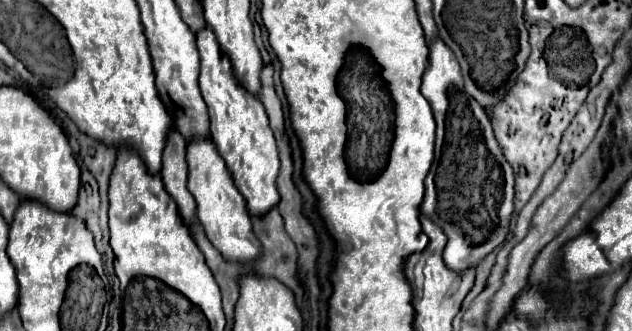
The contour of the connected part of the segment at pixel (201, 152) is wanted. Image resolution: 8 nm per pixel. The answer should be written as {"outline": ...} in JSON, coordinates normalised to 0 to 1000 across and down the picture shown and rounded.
{"outline":[[[307,414],[297,426],[294,450],[297,486],[297,577],[310,601],[310,656],[320,674],[326,716],[335,740],[358,776],[370,789],[399,789],[411,764],[411,728],[396,692],[396,650],[383,583],[373,571],[367,529],[348,474],[339,426],[332,414]]]}

